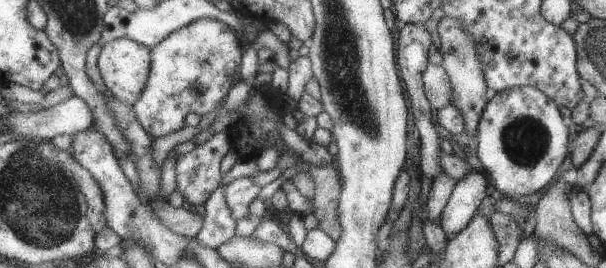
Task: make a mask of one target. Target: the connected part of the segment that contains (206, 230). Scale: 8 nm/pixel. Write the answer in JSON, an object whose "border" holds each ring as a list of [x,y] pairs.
{"border":[[[220,185],[208,194],[201,228],[195,235],[202,245],[216,249],[235,235],[235,219],[224,203],[224,186]]]}

